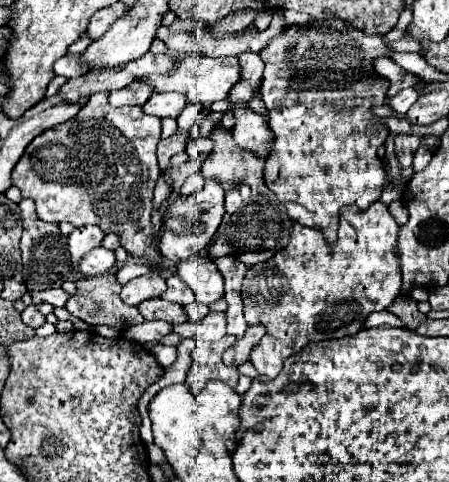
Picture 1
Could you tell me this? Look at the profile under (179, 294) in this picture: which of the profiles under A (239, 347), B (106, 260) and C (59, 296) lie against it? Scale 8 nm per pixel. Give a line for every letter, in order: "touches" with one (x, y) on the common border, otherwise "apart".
A: apart
B: apart
C: apart

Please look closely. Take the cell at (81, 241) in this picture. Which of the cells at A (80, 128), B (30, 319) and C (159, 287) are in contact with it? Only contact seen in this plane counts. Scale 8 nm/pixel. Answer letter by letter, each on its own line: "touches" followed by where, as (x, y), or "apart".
A: touches (93, 225)
B: apart
C: apart

